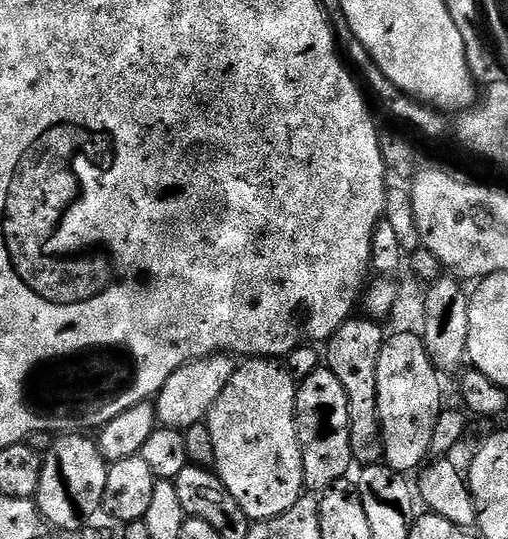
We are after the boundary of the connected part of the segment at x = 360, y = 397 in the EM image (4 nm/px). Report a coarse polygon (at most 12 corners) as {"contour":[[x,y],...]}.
{"contour":[[353,316],[326,343],[352,409],[352,461],[384,462],[385,327]]}

